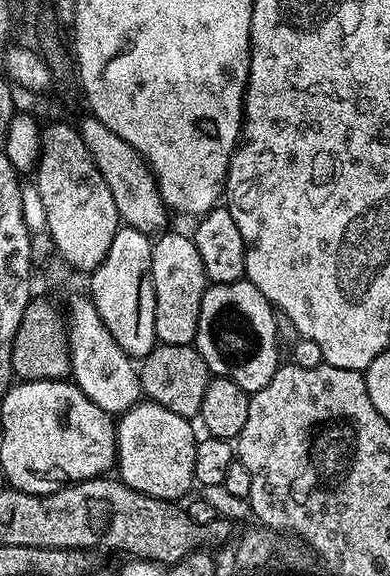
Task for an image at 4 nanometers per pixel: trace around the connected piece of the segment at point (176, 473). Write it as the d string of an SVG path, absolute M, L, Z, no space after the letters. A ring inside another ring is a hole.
M142 402L133 408L120 413L117 425L117 462L116 471L119 478L131 490L139 494L147 494L151 498L168 500L170 502L180 501L180 496L188 497L189 491L195 488L195 450L199 439L198 433L193 433L193 428L186 417L175 414L163 406L152 402Z

